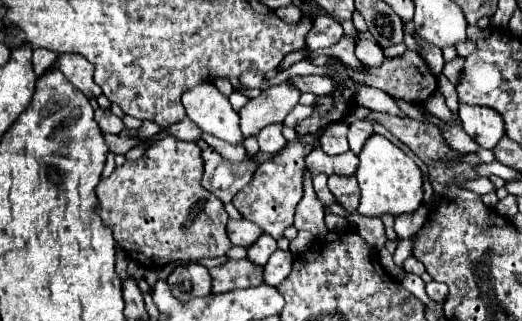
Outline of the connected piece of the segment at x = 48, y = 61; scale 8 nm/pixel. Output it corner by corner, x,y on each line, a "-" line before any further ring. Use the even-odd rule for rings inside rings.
38,48
32,52
32,68
36,72
36,76
44,74
48,68
52,68
58,60
58,54
56,52
50,52
50,50
44,50
44,48

